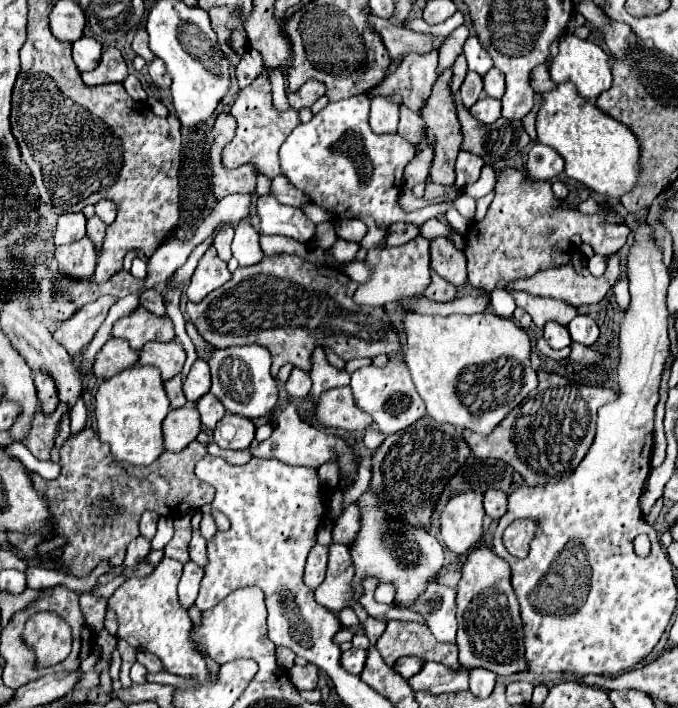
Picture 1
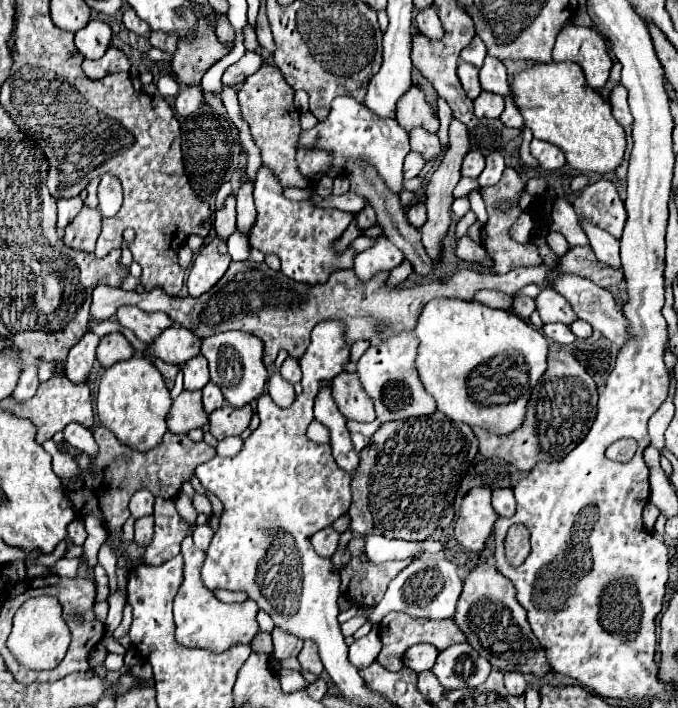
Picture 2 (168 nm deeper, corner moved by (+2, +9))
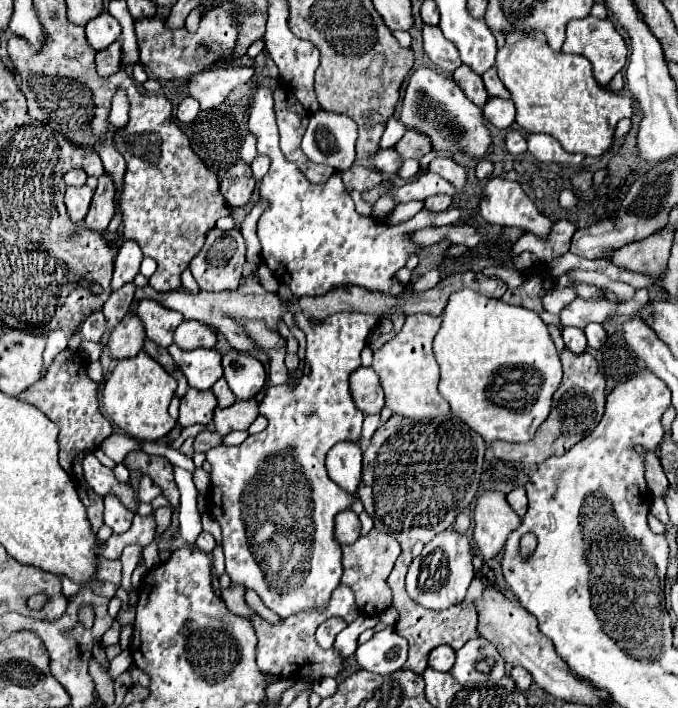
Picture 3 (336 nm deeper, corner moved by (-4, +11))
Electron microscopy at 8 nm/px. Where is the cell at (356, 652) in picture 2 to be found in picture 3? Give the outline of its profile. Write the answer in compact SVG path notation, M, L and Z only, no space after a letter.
M386 627L374 633L374 637L364 645L358 645L356 661L366 671L388 675L404 665L406 653L408 643L394 631L394 627Z

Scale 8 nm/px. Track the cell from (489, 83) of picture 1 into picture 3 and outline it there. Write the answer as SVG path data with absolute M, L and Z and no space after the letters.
M490 67L490 69L482 75L482 79L484 79L484 85L486 85L488 95L492 95L492 97L502 97L502 99L510 99L510 93L508 93L508 89L502 85L502 81L500 81L500 77L498 77L498 73L496 73L496 67Z

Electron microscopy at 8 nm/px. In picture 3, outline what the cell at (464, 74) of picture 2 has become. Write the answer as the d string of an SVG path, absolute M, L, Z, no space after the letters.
M460 65L454 73L454 81L474 105L484 107L484 103L488 99L488 93L486 93L482 77L478 73L474 73L468 65Z

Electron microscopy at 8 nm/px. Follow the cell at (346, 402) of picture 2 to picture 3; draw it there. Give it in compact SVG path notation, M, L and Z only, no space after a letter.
M358 367L350 375L350 393L356 407L364 415L378 415L384 407L384 393L380 389L380 379L372 367Z

